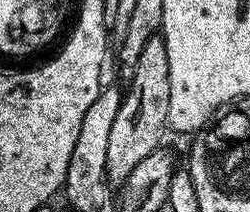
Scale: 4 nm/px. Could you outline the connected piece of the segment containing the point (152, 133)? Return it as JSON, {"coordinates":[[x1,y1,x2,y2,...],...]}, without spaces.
{"coordinates":[[159,34,152,35,134,65,134,73,127,80,128,91,123,92,118,117,110,125,109,146,106,148,108,182,119,185,130,177,134,165,150,157,163,143,164,130,170,127,170,112,174,106,174,59,168,56,168,47]]}

